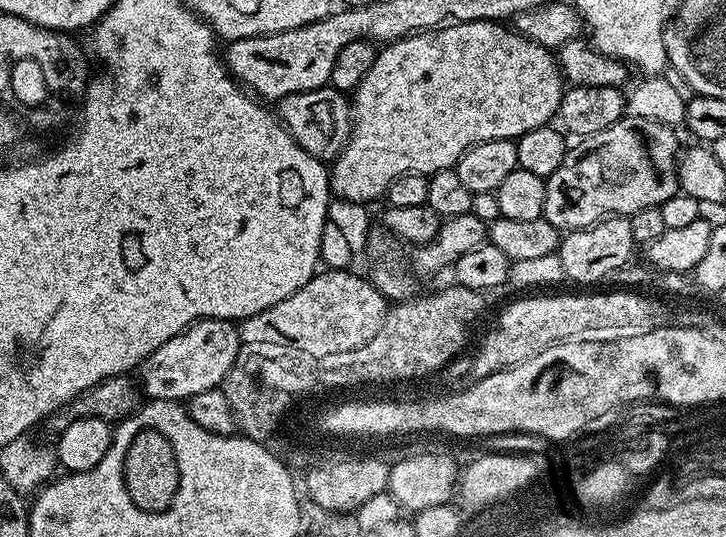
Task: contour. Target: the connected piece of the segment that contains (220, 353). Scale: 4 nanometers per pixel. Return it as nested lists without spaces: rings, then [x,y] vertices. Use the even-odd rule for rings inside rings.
[[[198,320],[180,335],[162,342],[143,365],[142,392],[149,401],[178,400],[187,402],[194,394],[223,385],[226,374],[237,367],[242,345],[240,329],[231,320]]]

